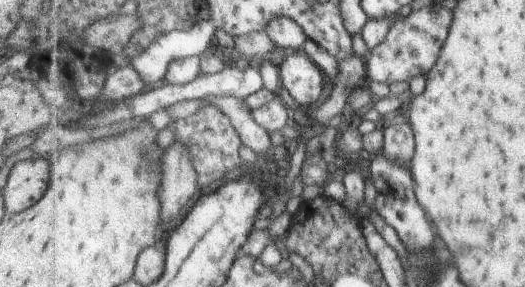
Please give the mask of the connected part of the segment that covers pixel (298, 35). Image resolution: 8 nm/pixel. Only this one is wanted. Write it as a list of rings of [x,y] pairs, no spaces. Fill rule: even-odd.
[[[286,16],[273,19],[266,26],[265,32],[279,49],[290,47],[295,51],[303,51],[309,38],[299,23]]]

